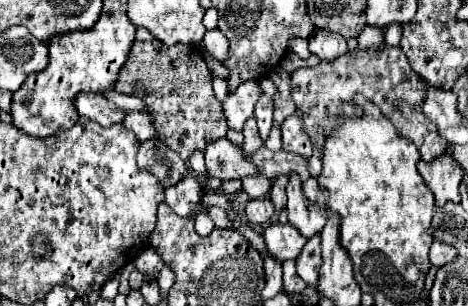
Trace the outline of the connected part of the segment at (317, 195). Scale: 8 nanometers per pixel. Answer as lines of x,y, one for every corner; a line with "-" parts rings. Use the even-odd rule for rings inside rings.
310,176
310,178
302,184
302,188
304,188
304,194
306,194
314,204
326,206
326,190
322,190
322,188
318,186
318,180
316,180
316,178

